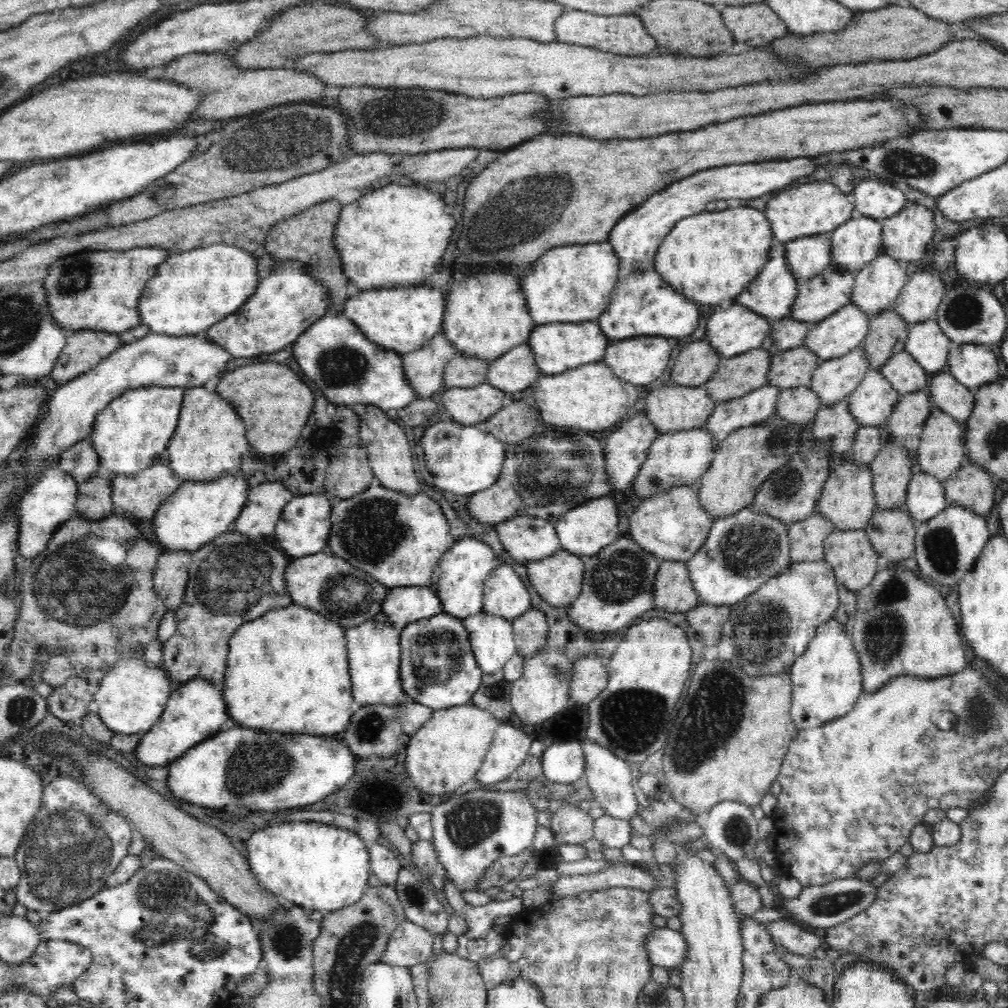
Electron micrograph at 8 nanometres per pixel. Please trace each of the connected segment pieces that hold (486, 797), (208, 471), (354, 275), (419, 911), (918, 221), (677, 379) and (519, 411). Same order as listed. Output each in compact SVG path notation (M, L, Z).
M484 790L450 796L431 812L433 844L446 876L462 892L476 891L484 871L503 856L516 856L532 845L539 828L531 794Z
M204 386L185 389L182 410L174 434L166 447L169 467L182 481L208 481L240 468L244 454L250 450L246 428L238 412L218 394Z
M389 182L341 208L335 228L334 246L338 249L345 277L360 291L416 284L420 278L428 278L434 272L436 264L442 260L450 244L456 220L446 214L446 202L438 192L420 186L422 185L403 186Z
M401 867L392 888L396 890L407 919L424 927L432 934L447 932L449 914L444 909L443 904L440 903L439 895L413 868Z
M908 202L900 212L882 219L881 223L884 252L903 264L924 257L936 232L934 211L918 203Z
M706 341L684 346L674 361L670 383L700 387L716 372L721 356Z
M507 402L499 412L484 421L484 430L503 443L518 444L535 434L538 416L534 404Z

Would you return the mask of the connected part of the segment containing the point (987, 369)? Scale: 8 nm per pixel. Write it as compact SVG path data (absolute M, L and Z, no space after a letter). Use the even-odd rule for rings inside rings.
M952 343L947 364L950 374L972 390L1001 378L998 356L990 346Z

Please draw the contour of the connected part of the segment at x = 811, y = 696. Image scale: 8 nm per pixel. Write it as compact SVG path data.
M836 617L816 626L808 648L790 668L792 679L790 716L799 729L814 728L850 712L862 694L862 663L854 649L850 629Z

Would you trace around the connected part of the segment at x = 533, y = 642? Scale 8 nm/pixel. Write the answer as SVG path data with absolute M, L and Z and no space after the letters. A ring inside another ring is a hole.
M538 609L523 612L511 621L516 650L522 658L532 657L548 643L548 619Z

